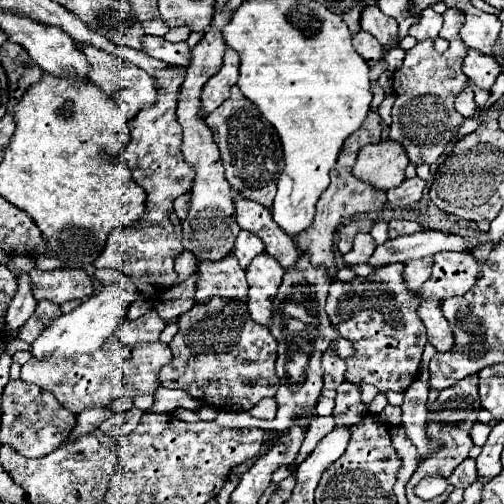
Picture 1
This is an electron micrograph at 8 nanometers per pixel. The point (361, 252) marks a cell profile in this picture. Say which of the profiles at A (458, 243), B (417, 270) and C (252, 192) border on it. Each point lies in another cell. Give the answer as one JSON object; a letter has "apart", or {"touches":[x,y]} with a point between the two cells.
{"A":{"touches":[372,254]},"B":"apart","C":"apart"}

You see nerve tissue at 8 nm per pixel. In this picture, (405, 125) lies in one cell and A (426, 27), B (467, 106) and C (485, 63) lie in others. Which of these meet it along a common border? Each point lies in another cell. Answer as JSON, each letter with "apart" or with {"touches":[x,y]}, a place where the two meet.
{"A":{"touches":[442,25]},"B":{"touches":[455,104]},"C":{"touches":[462,68]}}

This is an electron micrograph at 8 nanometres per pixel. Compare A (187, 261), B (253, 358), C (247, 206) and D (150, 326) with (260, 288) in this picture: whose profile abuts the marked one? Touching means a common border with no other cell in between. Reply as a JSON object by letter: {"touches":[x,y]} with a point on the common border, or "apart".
{"A":"apart","B":{"touches":[253,319]},"C":{"touches":[276,259]},"D":"apart"}

